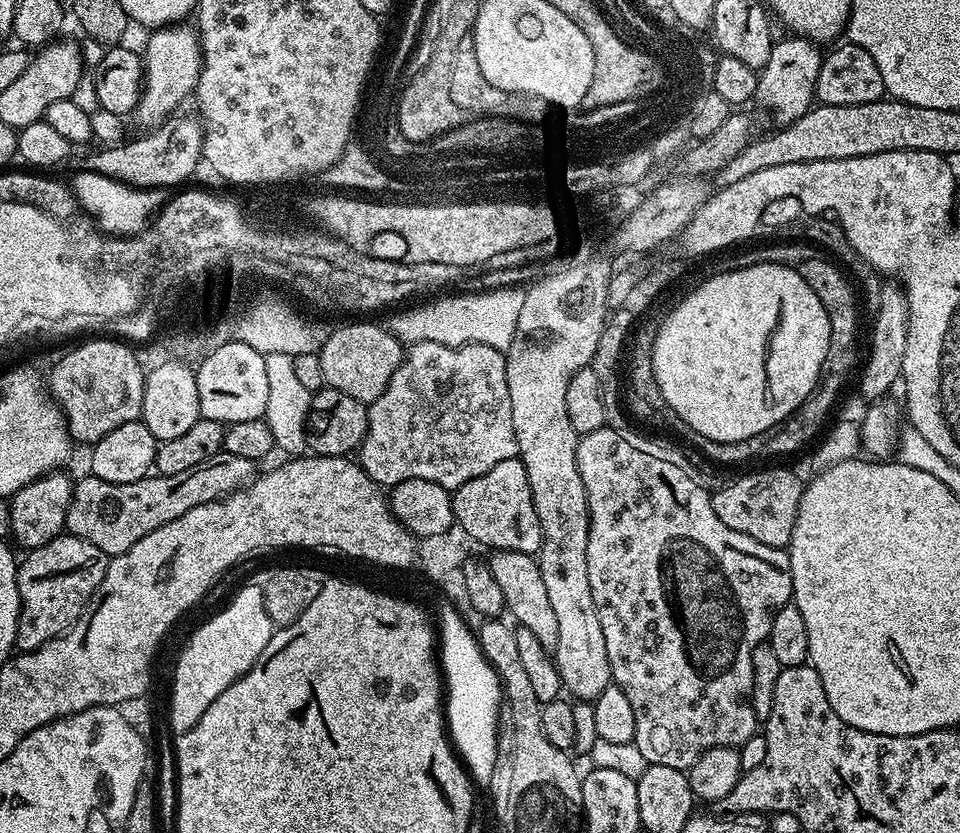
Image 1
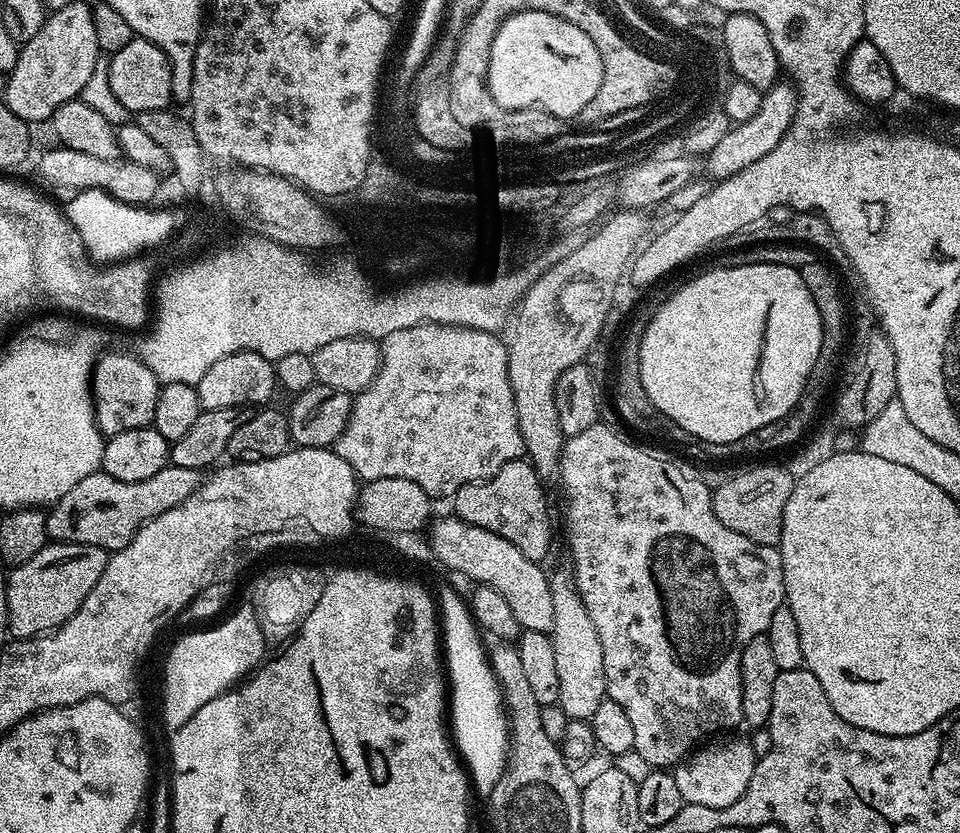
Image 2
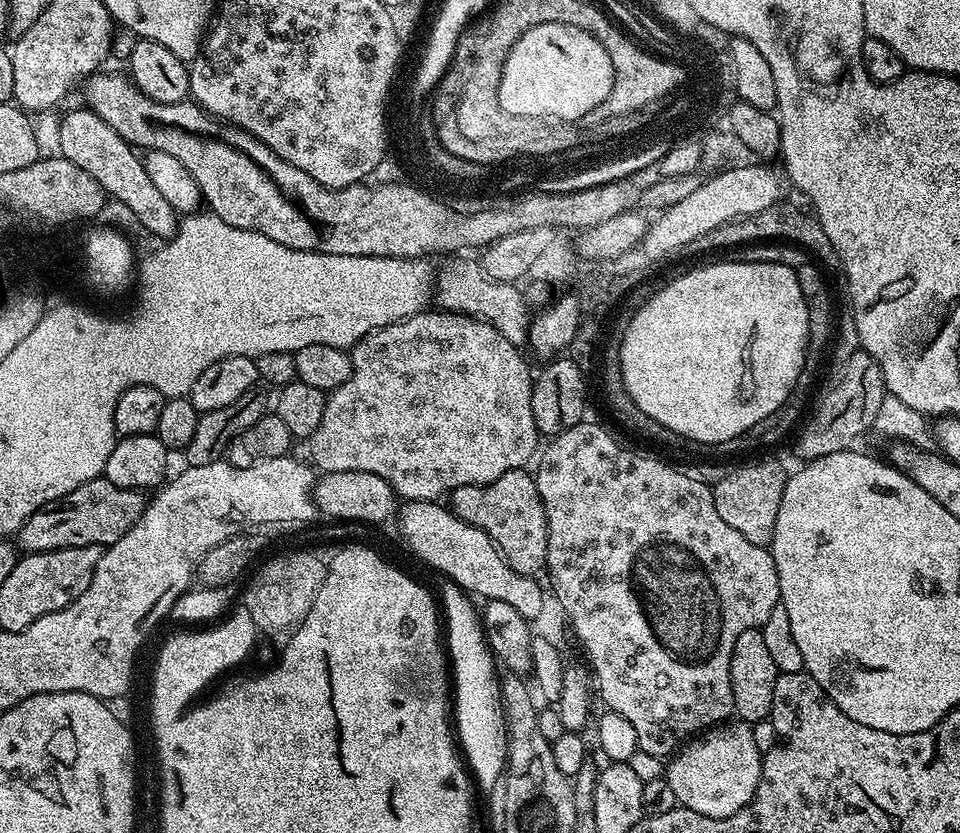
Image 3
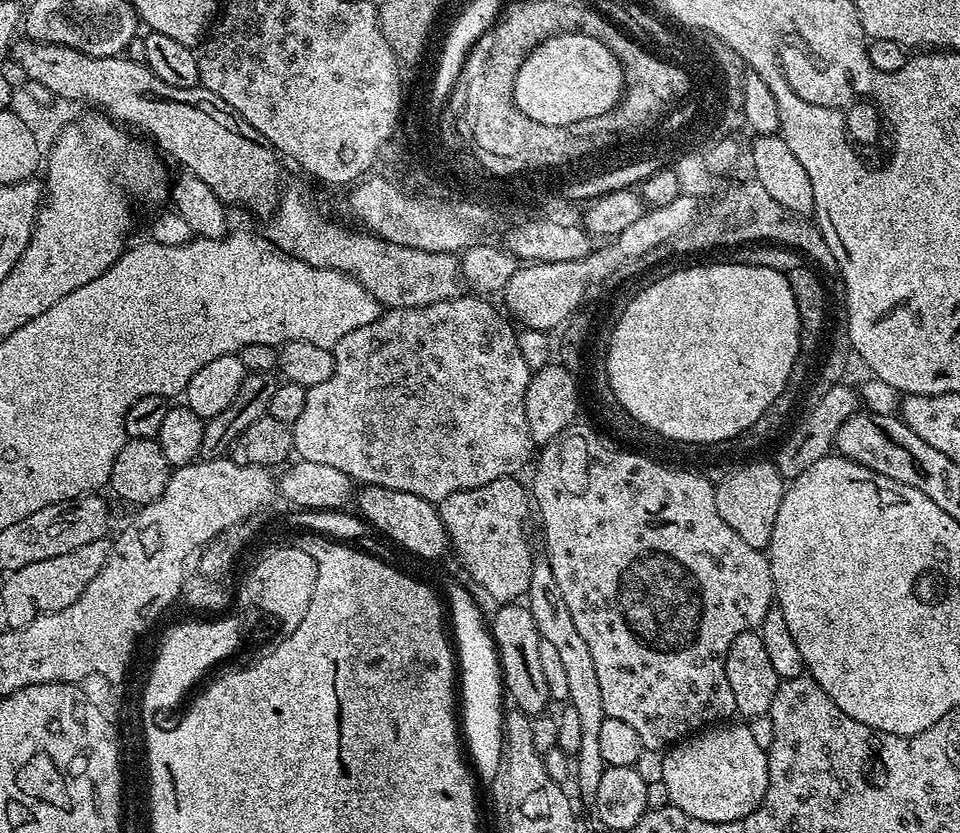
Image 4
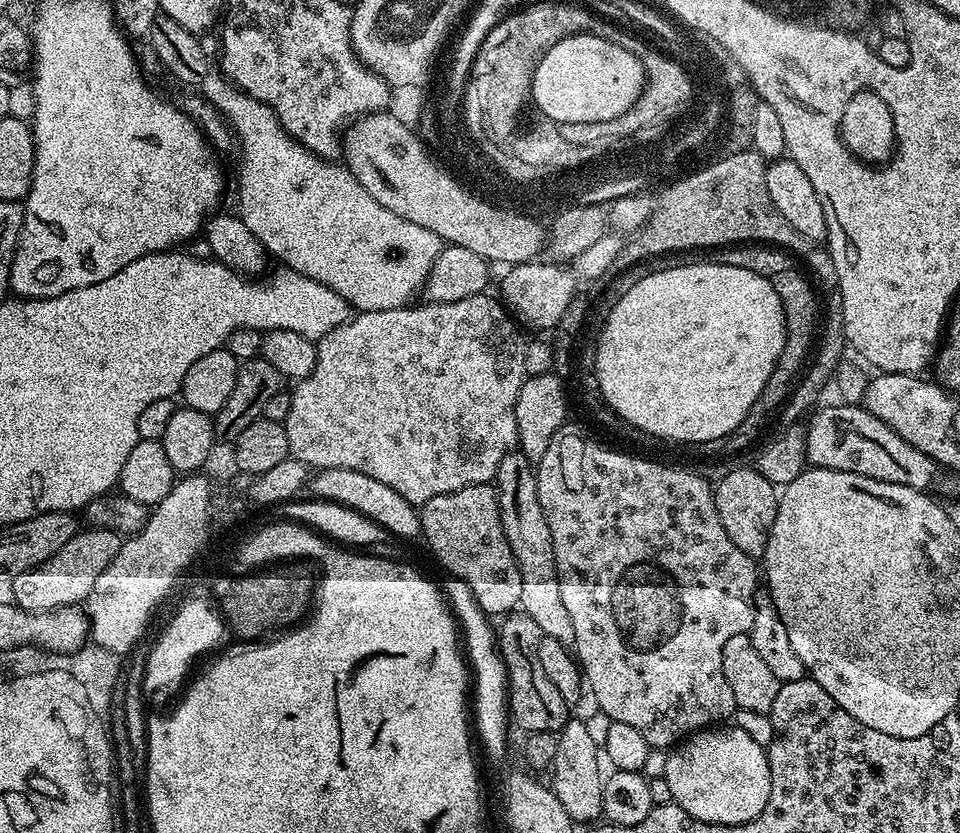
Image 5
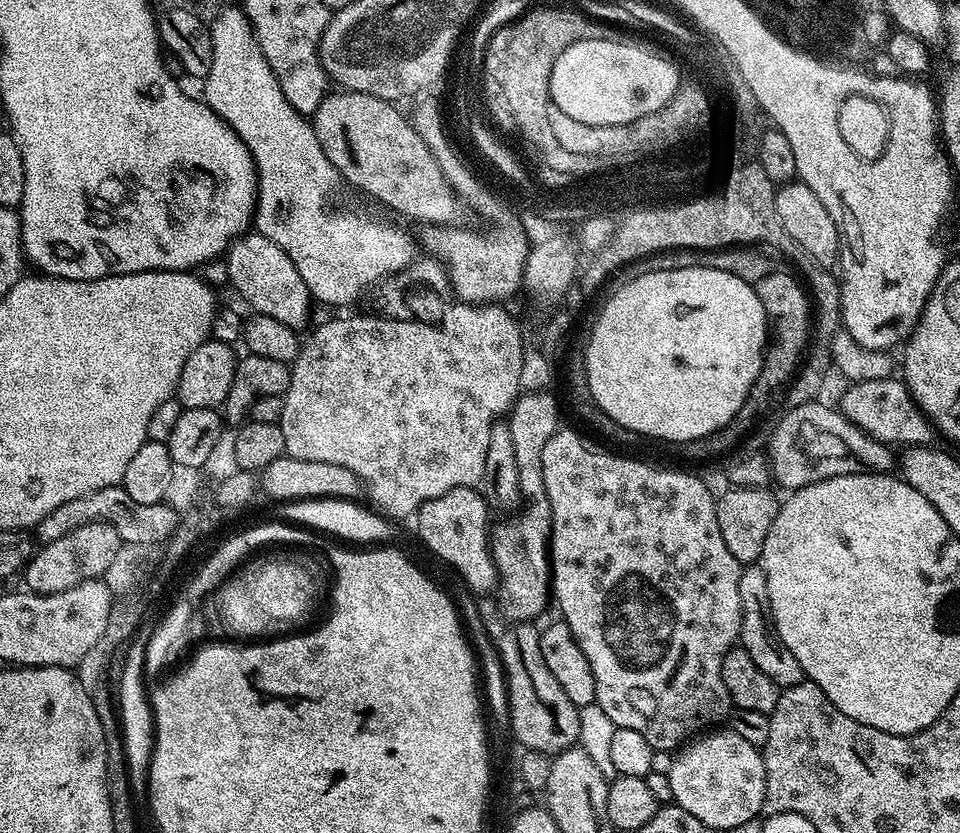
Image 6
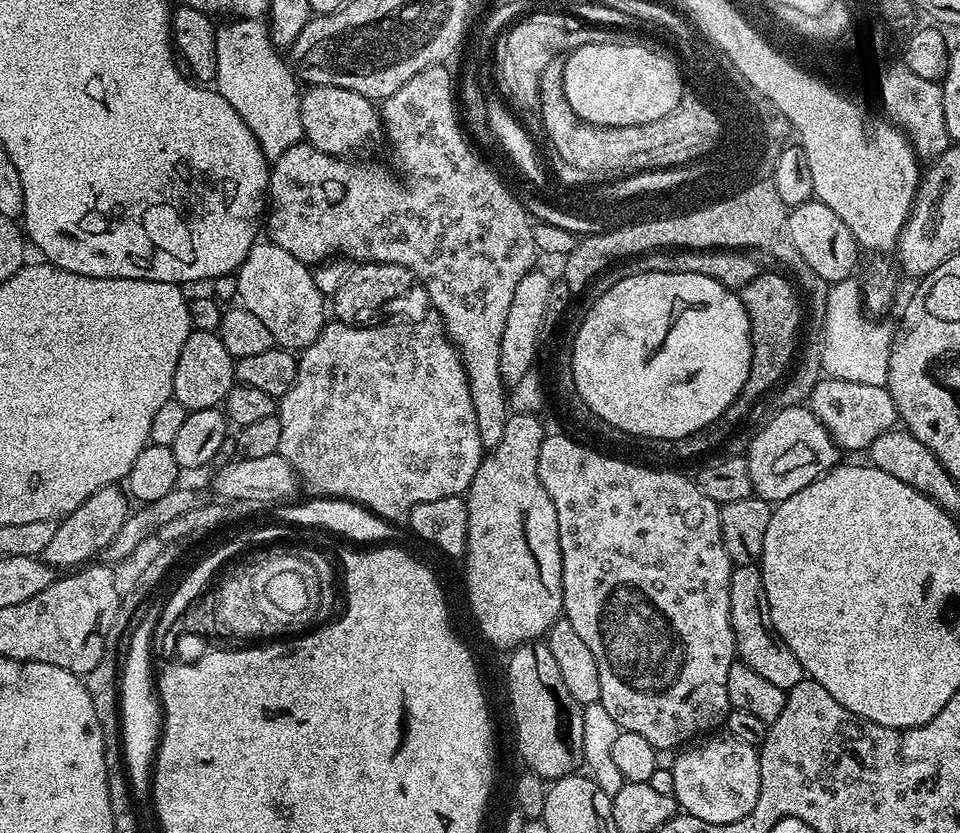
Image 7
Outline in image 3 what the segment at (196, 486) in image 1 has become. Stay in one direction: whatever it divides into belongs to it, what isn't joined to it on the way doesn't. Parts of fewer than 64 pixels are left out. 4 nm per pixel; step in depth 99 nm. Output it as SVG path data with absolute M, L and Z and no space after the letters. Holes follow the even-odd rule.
M103 478L86 482L72 492L71 499L80 501L77 504L57 502L26 518L18 533L19 547L25 553L53 552L91 544L101 546L113 544L136 525L146 507L146 496L141 489L114 486L114 482Z

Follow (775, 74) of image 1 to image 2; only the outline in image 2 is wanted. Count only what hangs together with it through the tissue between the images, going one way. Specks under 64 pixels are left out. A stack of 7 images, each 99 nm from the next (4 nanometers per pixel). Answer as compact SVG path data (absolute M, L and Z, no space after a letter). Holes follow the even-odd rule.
M777 82L763 93L754 118L746 118L735 126L729 127L726 138L722 138L722 142L718 142L718 146L714 146L714 150L708 152L706 176L709 181L719 182L738 174L738 170L746 170L746 166L754 166L754 162L758 162L758 158L766 158L766 154L770 154L770 150L774 150L774 146L778 146L778 142L782 142L792 121L792 113L796 110L795 87L791 83L784 83Z

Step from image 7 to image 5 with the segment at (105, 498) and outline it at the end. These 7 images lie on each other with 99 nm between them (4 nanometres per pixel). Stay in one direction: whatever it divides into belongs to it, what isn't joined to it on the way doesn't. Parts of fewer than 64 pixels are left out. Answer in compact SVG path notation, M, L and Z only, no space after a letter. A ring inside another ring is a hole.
M99 526L89 529L89 532L77 531L76 536L70 538L62 550L58 550L58 554L10 581L11 603L27 612L53 612L55 608L83 605L90 590L94 590L94 582L98 582L98 574L102 574L102 570L114 562L122 543L121 533L115 530Z

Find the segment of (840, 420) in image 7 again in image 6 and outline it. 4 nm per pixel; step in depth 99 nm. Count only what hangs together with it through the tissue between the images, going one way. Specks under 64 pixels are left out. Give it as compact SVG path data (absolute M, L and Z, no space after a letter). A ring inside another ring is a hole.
M903 379L858 381L849 383L847 387L844 397L838 403L839 411L850 422L854 422L854 426L858 426L878 442L889 446L928 446L933 443L932 422L916 405L916 400Z

